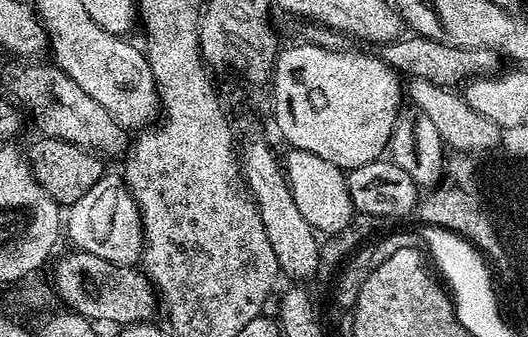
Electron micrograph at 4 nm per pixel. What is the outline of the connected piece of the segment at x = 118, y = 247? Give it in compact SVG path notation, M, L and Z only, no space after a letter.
M106 173L84 194L74 201L66 211L66 235L72 238L71 246L77 251L94 253L94 257L102 257L105 261L114 261L114 265L130 267L141 262L144 254L144 230L140 220L140 210L129 193L119 174Z

